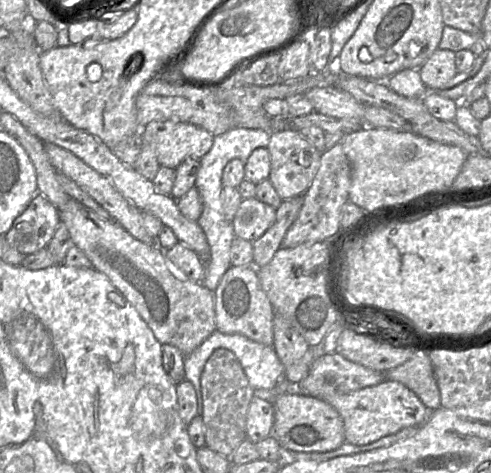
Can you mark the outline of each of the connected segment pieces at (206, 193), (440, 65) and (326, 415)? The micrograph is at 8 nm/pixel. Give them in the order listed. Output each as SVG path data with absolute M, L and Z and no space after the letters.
M232 128L223 134L214 136L211 149L199 159L200 167L197 172L195 187L202 202L202 213L196 222L205 233L209 245L209 259L205 262L205 275L202 285L212 292L215 291L223 275L231 267L230 248L233 239L236 237L232 222L226 218L223 209L222 173L224 167L233 159L239 159L245 163L253 150L261 147L266 148L270 140L270 133L260 129Z
M437 49L422 65L419 73L427 88L445 88L457 74L456 53L448 49Z
M280 394L273 399L272 436L279 445L293 452L328 452L345 442L344 424L336 409L323 399L303 394Z

